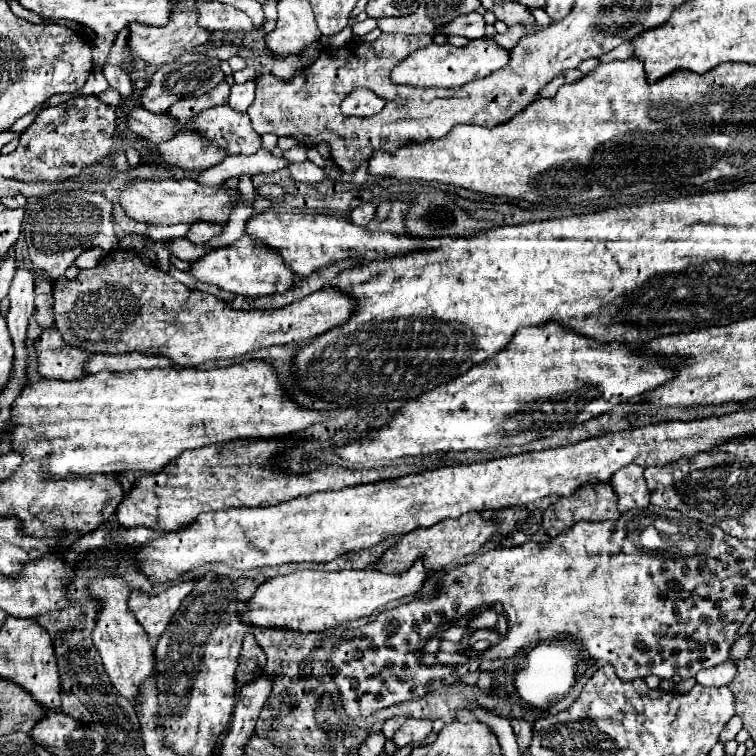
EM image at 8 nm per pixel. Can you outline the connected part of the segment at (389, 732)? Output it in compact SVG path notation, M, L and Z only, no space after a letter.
M392 717L392 719L388 719L388 721L384 723L382 733L384 733L388 739L392 739L392 735L394 735L404 723L406 723L406 717Z

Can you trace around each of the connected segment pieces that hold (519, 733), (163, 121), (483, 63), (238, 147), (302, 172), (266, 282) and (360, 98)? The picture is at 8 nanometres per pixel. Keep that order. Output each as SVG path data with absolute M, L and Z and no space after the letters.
M512 719L512 727L514 727L514 733L518 737L518 745L520 745L520 751L524 751L532 739L532 721L528 719Z
M134 107L128 113L128 129L142 135L150 145L158 147L176 135L176 119L168 113L152 113L144 107Z
M486 37L472 39L466 47L454 47L448 43L444 45L432 43L424 49L414 51L408 59L404 59L392 71L392 81L418 85L418 87L460 87L464 83L470 83L472 79L480 79L502 69L508 61L510 61L510 51Z
M228 103L202 111L190 127L208 135L212 141L216 139L230 155L252 155L262 149L262 139L252 129L248 113L236 117L236 111Z
M302 161L302 163L292 163L288 165L290 169L290 177L296 181L304 181L304 183L320 183L324 181L324 169L318 167L312 161Z
M238 239L228 247L220 247L216 251L206 253L204 257L192 263L190 273L202 283L216 285L234 295L250 293L244 297L266 297L276 293L284 295L294 285L294 271L284 263L280 251L272 247L264 247L262 243L252 243L252 239L250 239L250 245L248 241Z
M359 88L352 91L342 103L342 111L348 116L367 117L379 113L385 105L385 100L370 90Z

